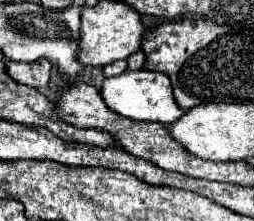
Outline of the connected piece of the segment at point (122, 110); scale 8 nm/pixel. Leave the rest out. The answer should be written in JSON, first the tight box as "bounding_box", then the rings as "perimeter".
{"bounding_box":[100,71,184,125],"perimeter":[[[126,71],[124,75],[108,77],[100,89],[106,105],[120,113],[122,117],[134,119],[134,121],[158,121],[164,125],[176,123],[184,115],[180,107],[176,107],[176,99],[172,95],[172,85],[168,75],[158,73],[158,71]]]}

